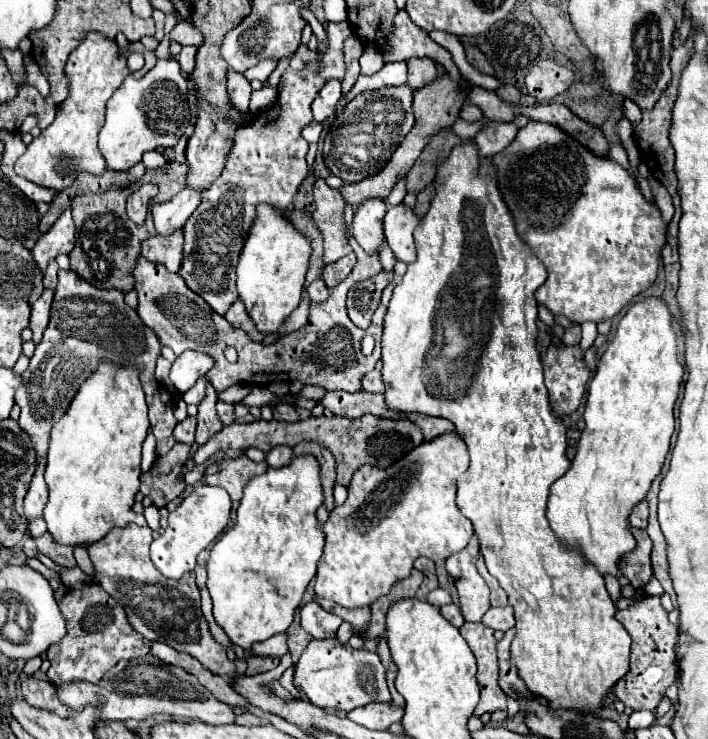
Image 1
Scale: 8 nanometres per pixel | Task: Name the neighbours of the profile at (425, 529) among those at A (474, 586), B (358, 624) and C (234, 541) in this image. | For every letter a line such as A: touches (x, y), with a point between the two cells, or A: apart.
A: touches (459, 550)
B: touches (340, 604)
C: touches (322, 550)

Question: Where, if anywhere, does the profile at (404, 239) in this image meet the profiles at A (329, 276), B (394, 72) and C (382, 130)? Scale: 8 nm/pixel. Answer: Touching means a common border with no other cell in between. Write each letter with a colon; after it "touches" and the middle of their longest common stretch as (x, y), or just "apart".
A: apart
B: apart
C: apart

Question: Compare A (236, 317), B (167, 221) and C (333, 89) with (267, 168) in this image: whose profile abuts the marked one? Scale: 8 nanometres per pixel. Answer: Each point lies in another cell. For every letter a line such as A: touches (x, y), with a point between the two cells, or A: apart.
A: touches (230, 306)
B: touches (193, 210)
C: touches (318, 92)

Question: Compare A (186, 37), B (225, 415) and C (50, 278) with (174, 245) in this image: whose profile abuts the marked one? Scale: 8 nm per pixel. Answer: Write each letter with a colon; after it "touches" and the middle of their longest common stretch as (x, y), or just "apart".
A: apart
B: apart
C: apart

